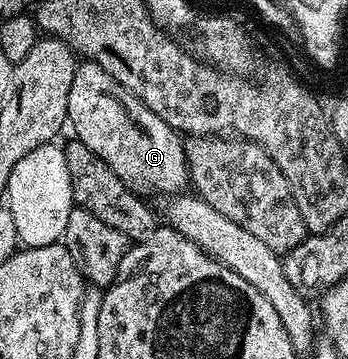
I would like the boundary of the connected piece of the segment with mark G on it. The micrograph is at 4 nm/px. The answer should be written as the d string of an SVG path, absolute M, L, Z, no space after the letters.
M83 60L74 70L72 91L68 91L68 111L66 112L69 128L74 128L73 136L88 151L92 151L112 171L116 171L118 178L127 186L139 185L142 189L155 189L165 195L178 195L187 188L190 179L190 169L186 166L186 146L177 129L164 123L160 115L151 111L134 93L130 93L123 85L116 83L112 75L95 61Z

